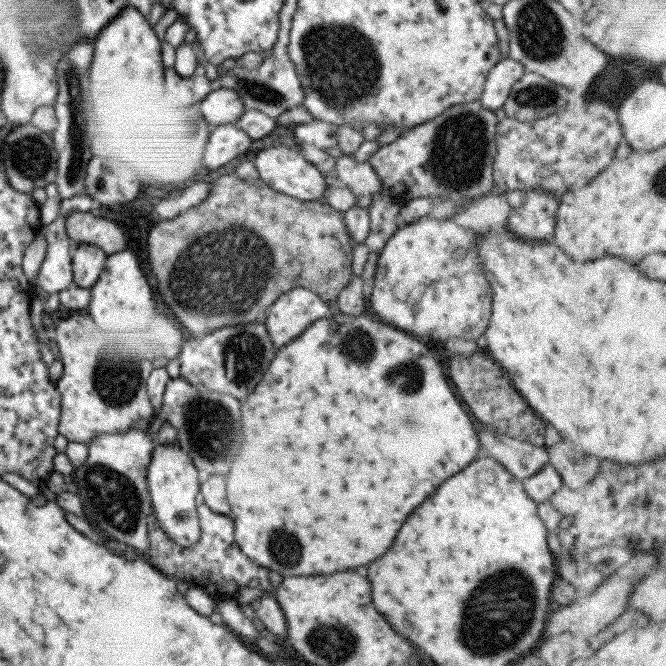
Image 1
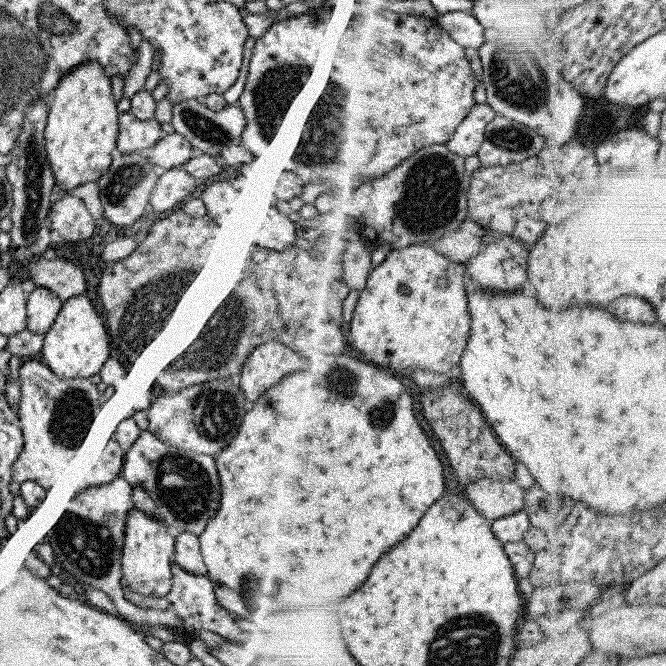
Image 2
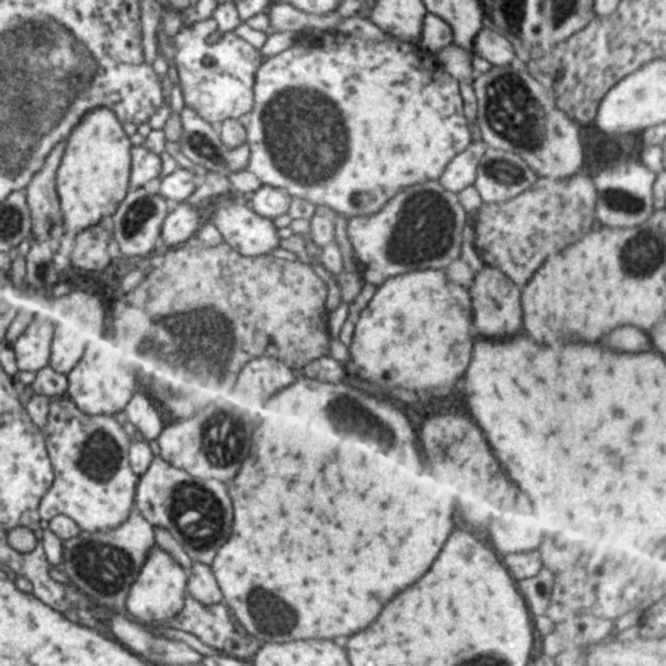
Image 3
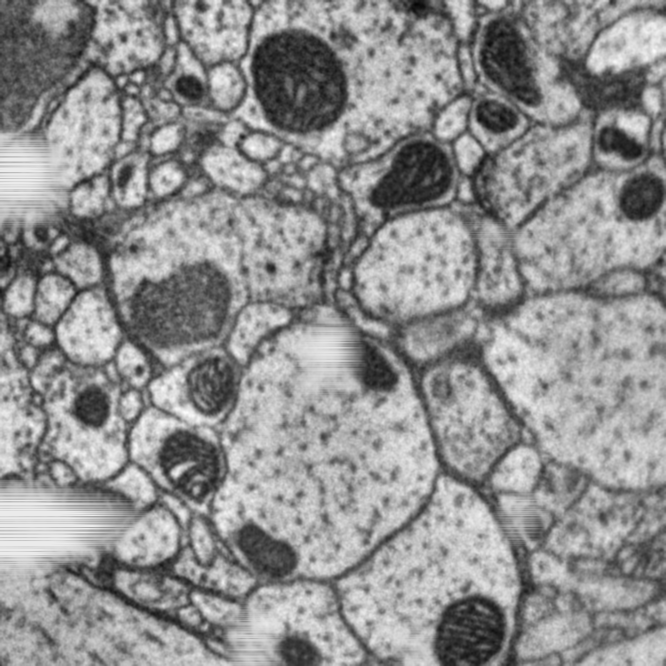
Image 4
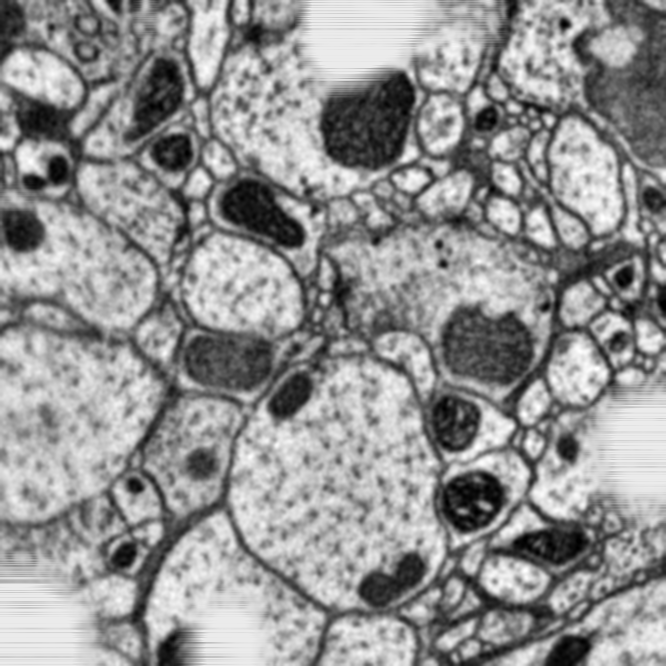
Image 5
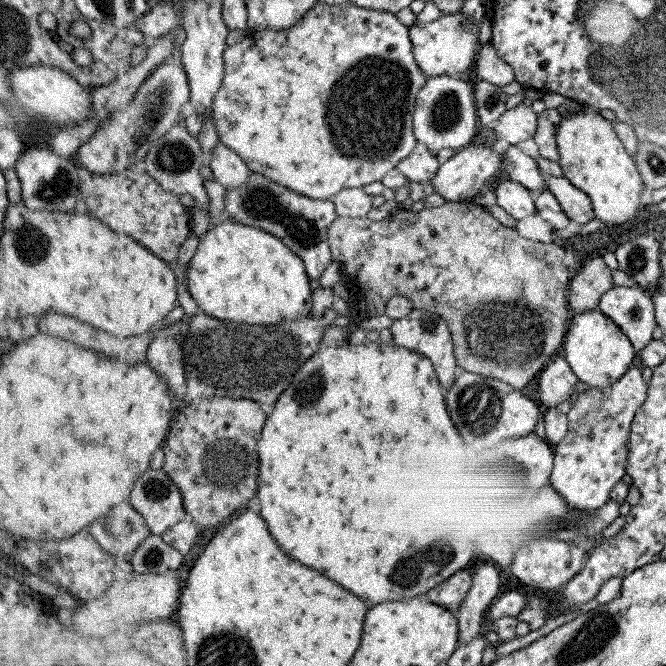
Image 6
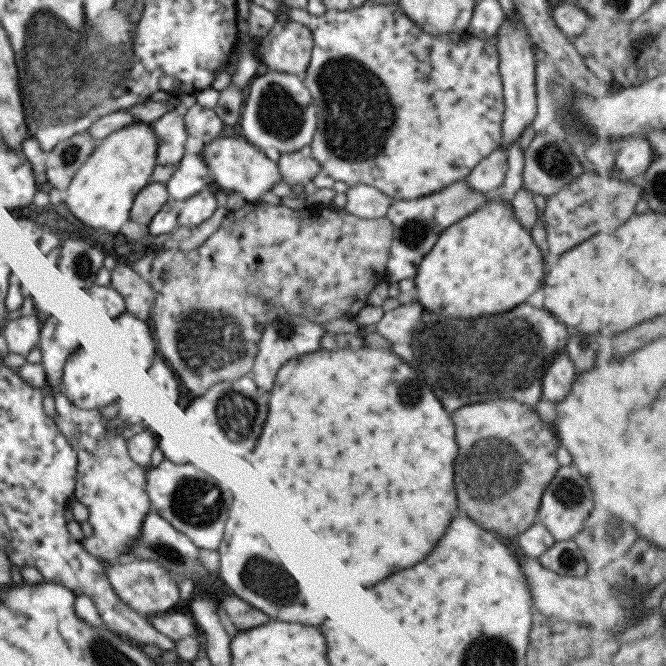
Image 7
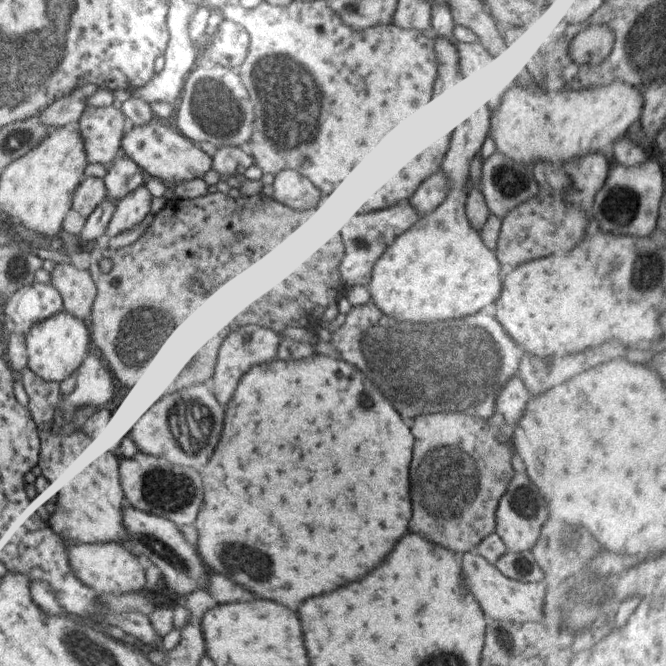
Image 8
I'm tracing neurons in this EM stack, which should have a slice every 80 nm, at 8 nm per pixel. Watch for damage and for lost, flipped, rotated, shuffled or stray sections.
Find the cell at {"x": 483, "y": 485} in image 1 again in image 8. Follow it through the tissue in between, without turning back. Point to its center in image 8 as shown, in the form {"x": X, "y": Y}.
{"x": 407, "y": 645}

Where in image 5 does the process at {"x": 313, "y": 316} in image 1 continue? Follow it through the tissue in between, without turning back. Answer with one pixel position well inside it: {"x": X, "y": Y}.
{"x": 408, "y": 351}

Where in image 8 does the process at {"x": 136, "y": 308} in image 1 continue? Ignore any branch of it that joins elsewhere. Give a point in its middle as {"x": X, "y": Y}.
{"x": 55, "y": 348}

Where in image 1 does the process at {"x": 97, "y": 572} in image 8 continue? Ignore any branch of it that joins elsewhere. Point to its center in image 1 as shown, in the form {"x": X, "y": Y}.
{"x": 172, "y": 486}

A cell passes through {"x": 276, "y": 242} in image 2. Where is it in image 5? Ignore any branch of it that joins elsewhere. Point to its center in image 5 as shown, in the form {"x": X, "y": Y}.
{"x": 447, "y": 199}

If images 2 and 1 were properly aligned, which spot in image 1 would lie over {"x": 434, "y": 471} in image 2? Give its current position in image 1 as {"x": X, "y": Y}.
{"x": 461, "y": 432}

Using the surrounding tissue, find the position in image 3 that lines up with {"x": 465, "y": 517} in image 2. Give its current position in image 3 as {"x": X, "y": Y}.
{"x": 482, "y": 552}

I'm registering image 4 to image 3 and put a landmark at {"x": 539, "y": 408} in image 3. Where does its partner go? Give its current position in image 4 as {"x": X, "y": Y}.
{"x": 540, "y": 349}

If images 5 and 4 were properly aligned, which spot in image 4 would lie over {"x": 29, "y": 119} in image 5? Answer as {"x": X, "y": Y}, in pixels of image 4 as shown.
{"x": 637, "y": 92}

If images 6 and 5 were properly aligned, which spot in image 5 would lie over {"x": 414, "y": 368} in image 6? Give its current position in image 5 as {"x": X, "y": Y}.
{"x": 398, "y": 380}

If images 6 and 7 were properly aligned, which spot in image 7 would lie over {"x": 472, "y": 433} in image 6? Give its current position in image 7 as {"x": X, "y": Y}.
{"x": 247, "y": 436}

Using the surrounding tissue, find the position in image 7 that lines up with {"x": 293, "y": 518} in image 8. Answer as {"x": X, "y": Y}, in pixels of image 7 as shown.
{"x": 338, "y": 506}

